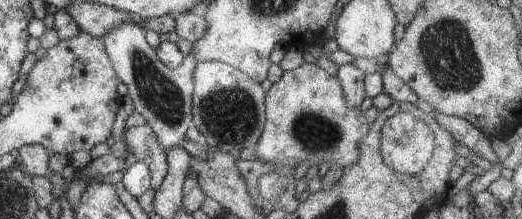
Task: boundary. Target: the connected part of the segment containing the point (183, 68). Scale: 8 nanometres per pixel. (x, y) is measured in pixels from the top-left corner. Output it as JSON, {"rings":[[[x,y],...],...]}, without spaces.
{"rings":[[[134,22],[116,25],[100,38],[102,50],[111,60],[118,78],[128,87],[136,112],[140,113],[167,152],[172,147],[182,147],[186,130],[193,120],[193,72],[198,64],[191,55],[176,68],[168,68],[157,57],[157,52],[146,41],[146,30]]]}

